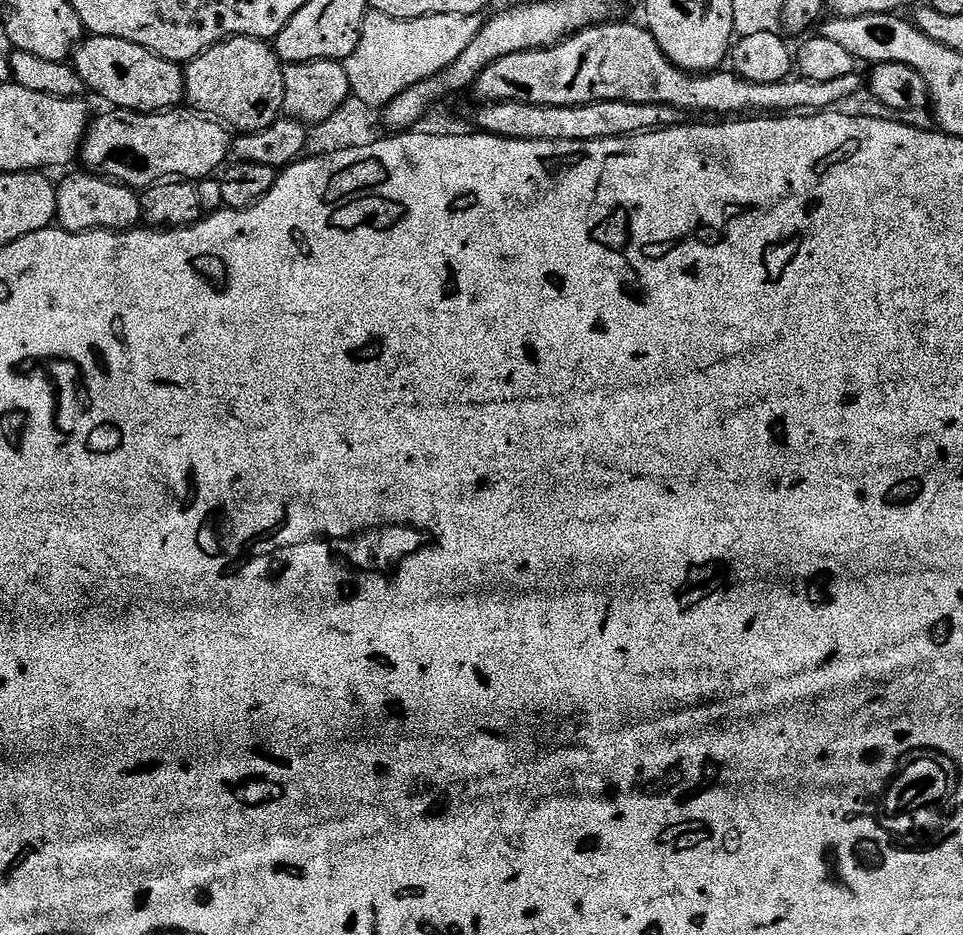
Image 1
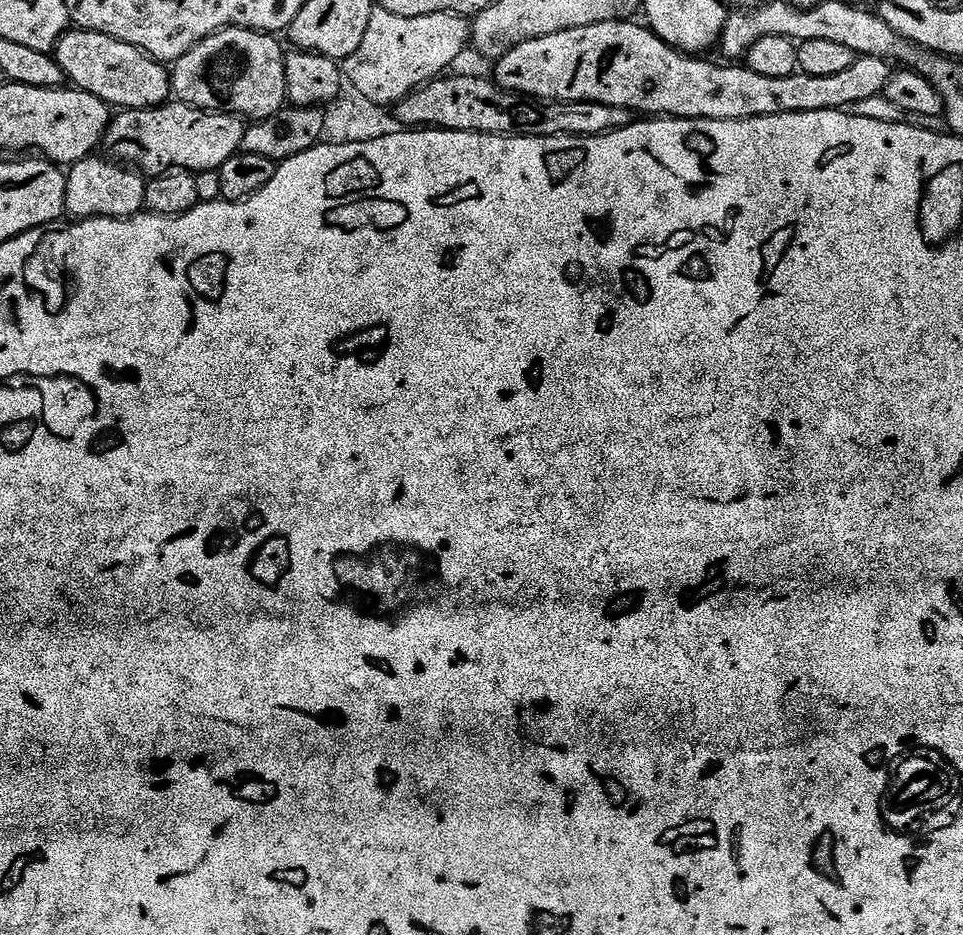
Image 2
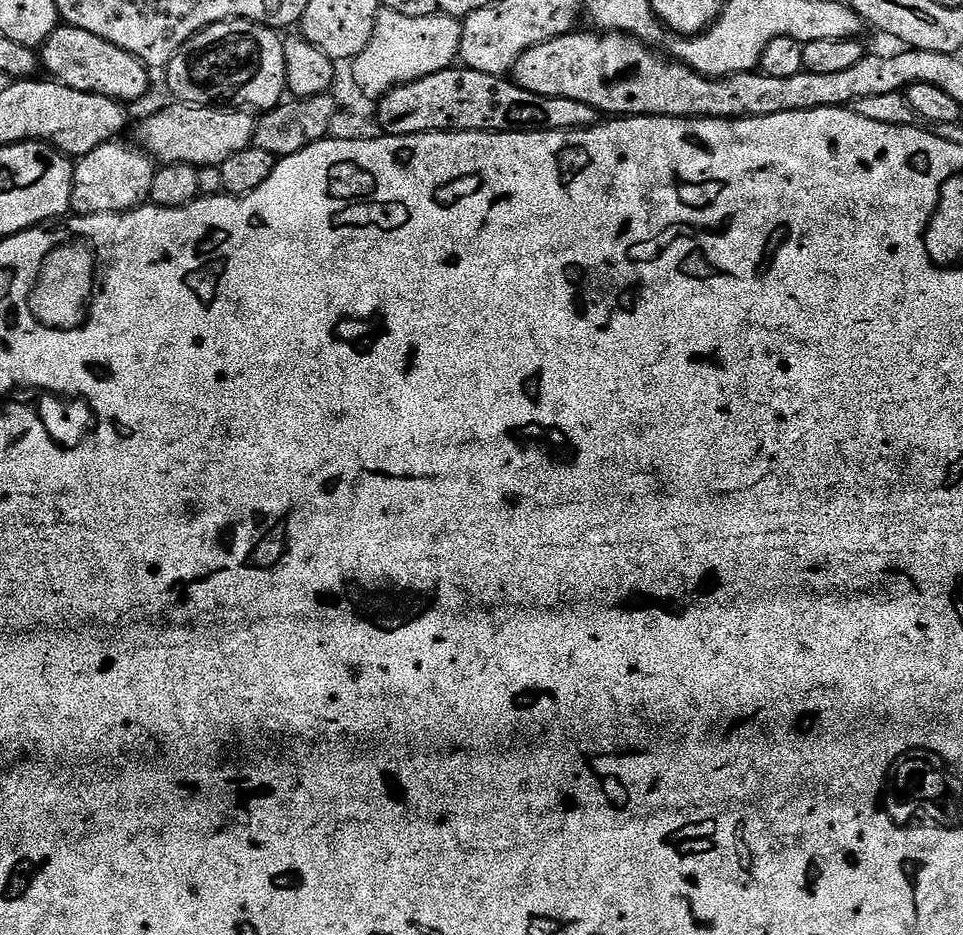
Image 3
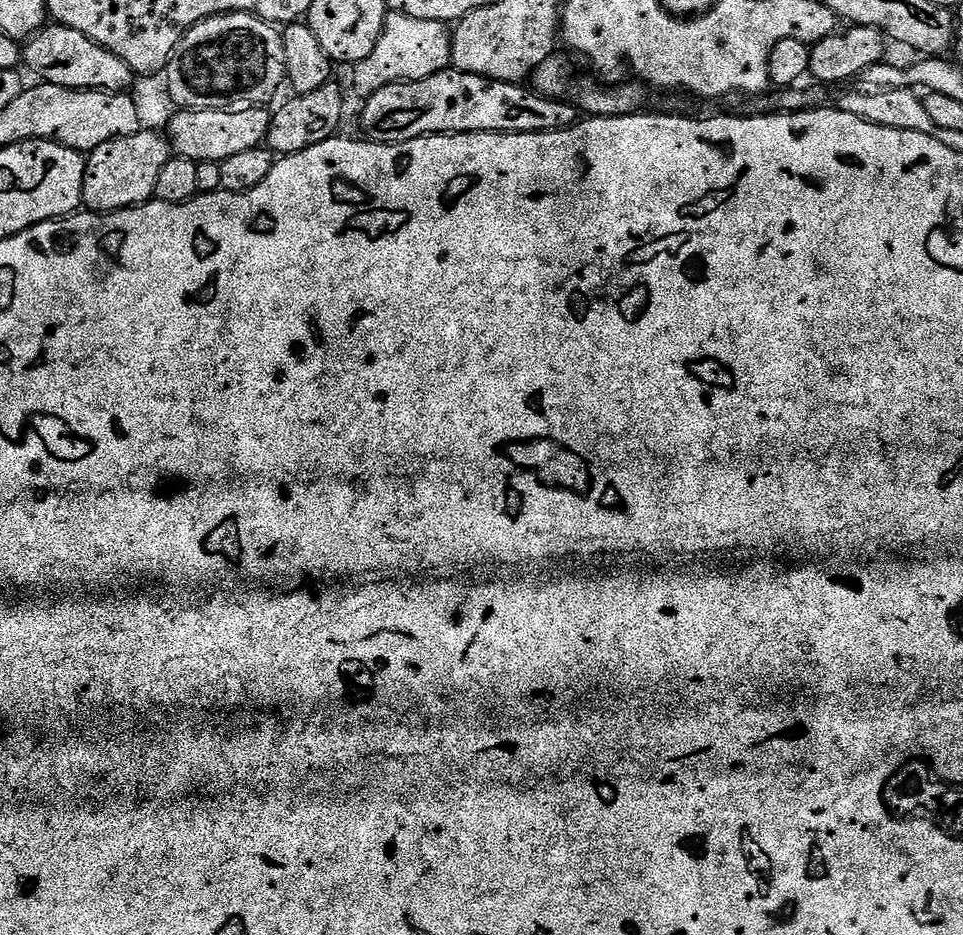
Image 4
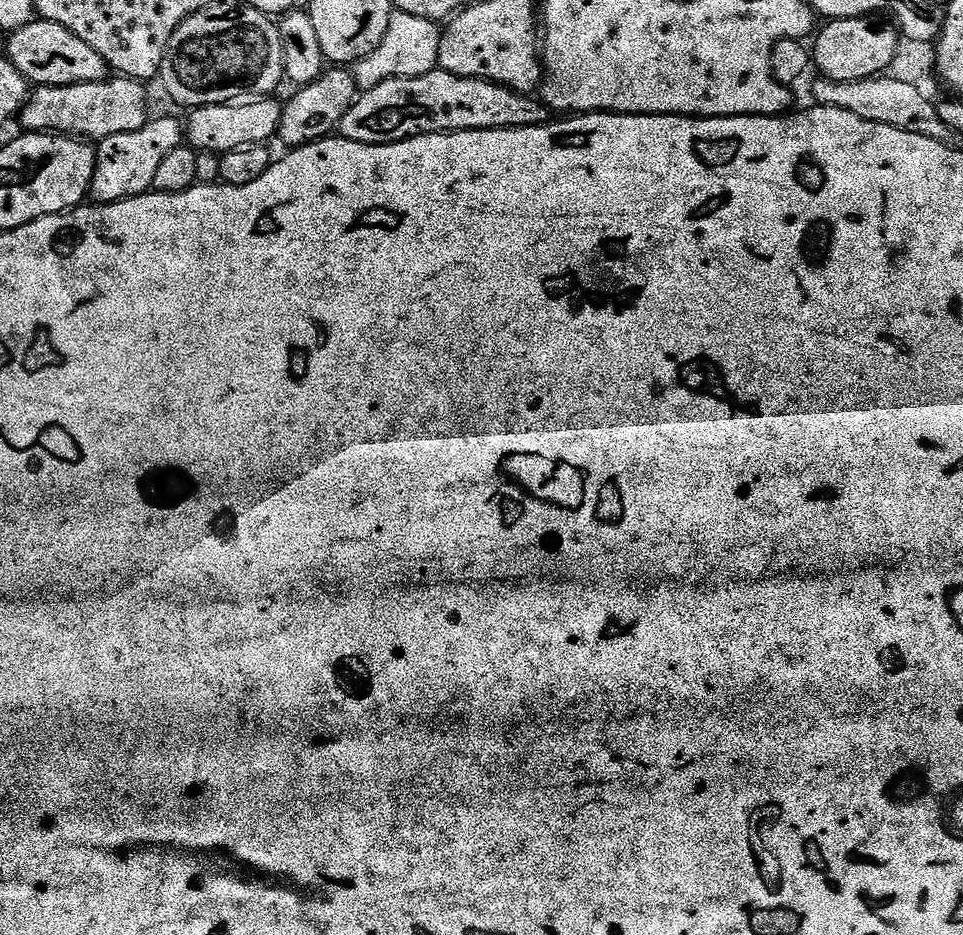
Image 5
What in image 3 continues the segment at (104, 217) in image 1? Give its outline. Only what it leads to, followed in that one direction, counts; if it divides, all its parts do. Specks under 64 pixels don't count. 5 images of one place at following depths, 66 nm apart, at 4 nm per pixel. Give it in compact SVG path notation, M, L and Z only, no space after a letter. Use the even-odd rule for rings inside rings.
M109 142L79 157L72 169L72 207L77 216L97 216L111 212L131 212L149 203L152 183L158 171L151 156L139 147L127 148Z

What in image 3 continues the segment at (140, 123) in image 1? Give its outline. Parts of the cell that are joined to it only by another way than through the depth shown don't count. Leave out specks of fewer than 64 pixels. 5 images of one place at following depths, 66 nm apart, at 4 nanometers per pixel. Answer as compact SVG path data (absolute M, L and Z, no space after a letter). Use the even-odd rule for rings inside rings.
M169 103L169 108L148 116L136 132L135 143L161 165L190 164L193 168L215 168L230 154L253 147L257 117L235 108L197 108L191 104Z

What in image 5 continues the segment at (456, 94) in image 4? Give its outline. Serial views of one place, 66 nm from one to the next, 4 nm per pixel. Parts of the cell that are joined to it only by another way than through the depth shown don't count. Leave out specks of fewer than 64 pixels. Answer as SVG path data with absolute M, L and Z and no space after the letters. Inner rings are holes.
M437 70L409 80L387 80L374 86L374 90L363 93L342 118L338 132L345 140L363 144L393 144L415 136L429 136L435 132L525 128L547 124L549 120L550 110L539 99L518 93L511 86L498 84L494 80L481 80L475 76L455 76L449 72Z

